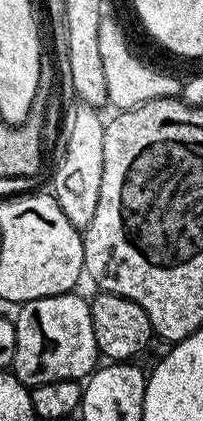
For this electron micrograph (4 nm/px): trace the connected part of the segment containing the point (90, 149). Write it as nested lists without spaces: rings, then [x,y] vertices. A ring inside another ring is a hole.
[[[70,116],[62,124],[66,135],[66,149],[62,161],[54,172],[52,194],[64,210],[64,218],[80,230],[85,230],[96,214],[96,202],[100,202],[100,178],[104,178],[104,134],[106,124],[98,116]]]

